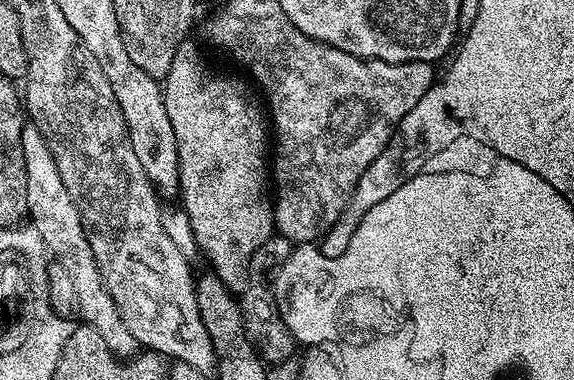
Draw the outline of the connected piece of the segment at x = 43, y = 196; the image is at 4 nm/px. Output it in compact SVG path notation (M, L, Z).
M31 122L25 123L22 130L21 146L26 166L27 219L31 227L38 230L45 249L51 253L54 260L56 255L61 270L68 275L68 284L72 287L72 296L76 299L77 310L80 311L79 319L94 326L94 330L98 330L98 335L102 337L102 342L106 342L106 346L118 358L137 355L138 345L134 334L130 334L126 322L122 322L122 314L118 314L118 306L114 306L114 298L110 298L110 290L106 290L102 274L94 262L94 250L90 250L90 242L86 242L78 206L74 206L70 190L66 190L62 183L62 174L58 174L58 166L54 162L54 156L50 154L50 148L46 146L45 139Z

